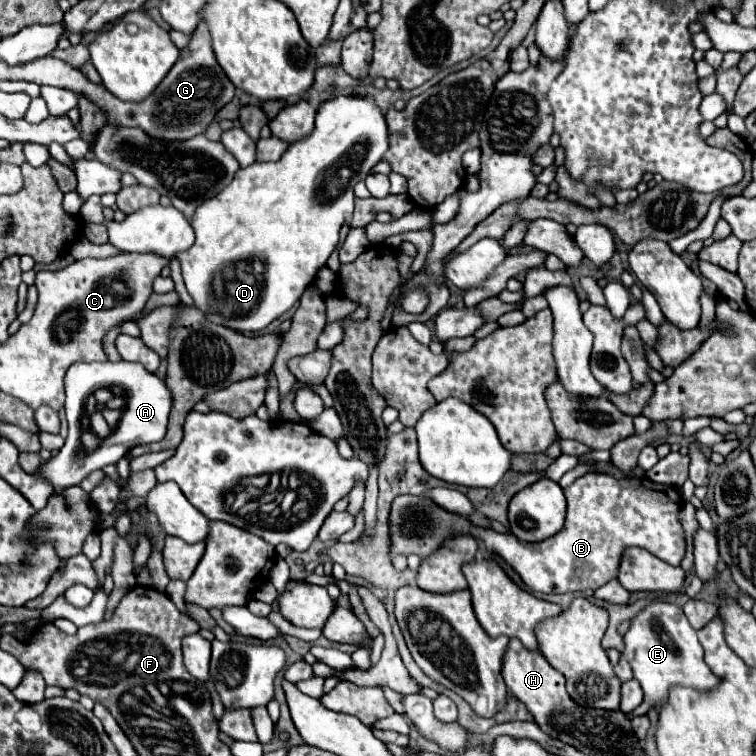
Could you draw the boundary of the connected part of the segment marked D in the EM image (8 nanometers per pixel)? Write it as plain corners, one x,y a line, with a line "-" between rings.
337,95
333,99
327,99
319,105
317,115
315,115
315,129
309,137
289,145
289,149
281,155
279,161
273,163
253,163
245,169
239,169
235,179
213,199
207,199
205,203
201,203
195,211
193,217
193,229
195,229
195,243
193,247
189,247
187,251
177,253
177,259
181,261
181,271
183,271
183,279
185,279
185,287
189,291
189,295
193,297
197,309
201,309
213,323
237,329
237,331
261,331
263,327
267,327
271,321
275,321
277,317
281,317
283,313
287,313
295,301
299,301
299,297
303,295
305,287
313,283
313,277
317,275
317,269
321,269
329,255
335,251
337,243
339,243
339,229
341,225
351,217
353,213
353,201
355,201
355,193
353,187
363,181
371,169
383,159
385,151
389,147
389,131
387,131
387,123
385,123
385,113
381,111
381,107
375,103
373,97
369,95

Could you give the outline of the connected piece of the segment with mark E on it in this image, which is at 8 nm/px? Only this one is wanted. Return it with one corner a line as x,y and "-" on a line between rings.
651,603
637,617
633,617
631,627
623,639
633,677
645,691
643,703
631,715
643,715
653,707
659,709
669,699
669,689
675,685
693,687
697,691
711,691
719,685
719,677
711,673
703,661
703,647
697,639
697,631
689,625
681,607
677,605

